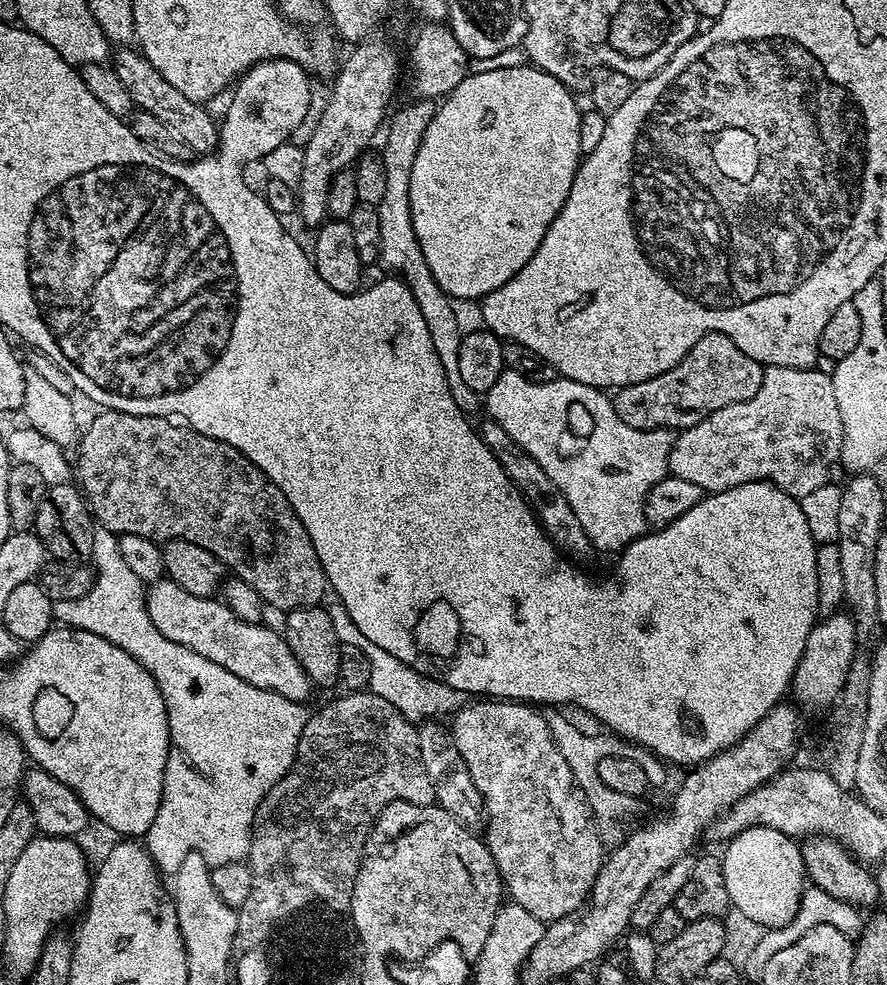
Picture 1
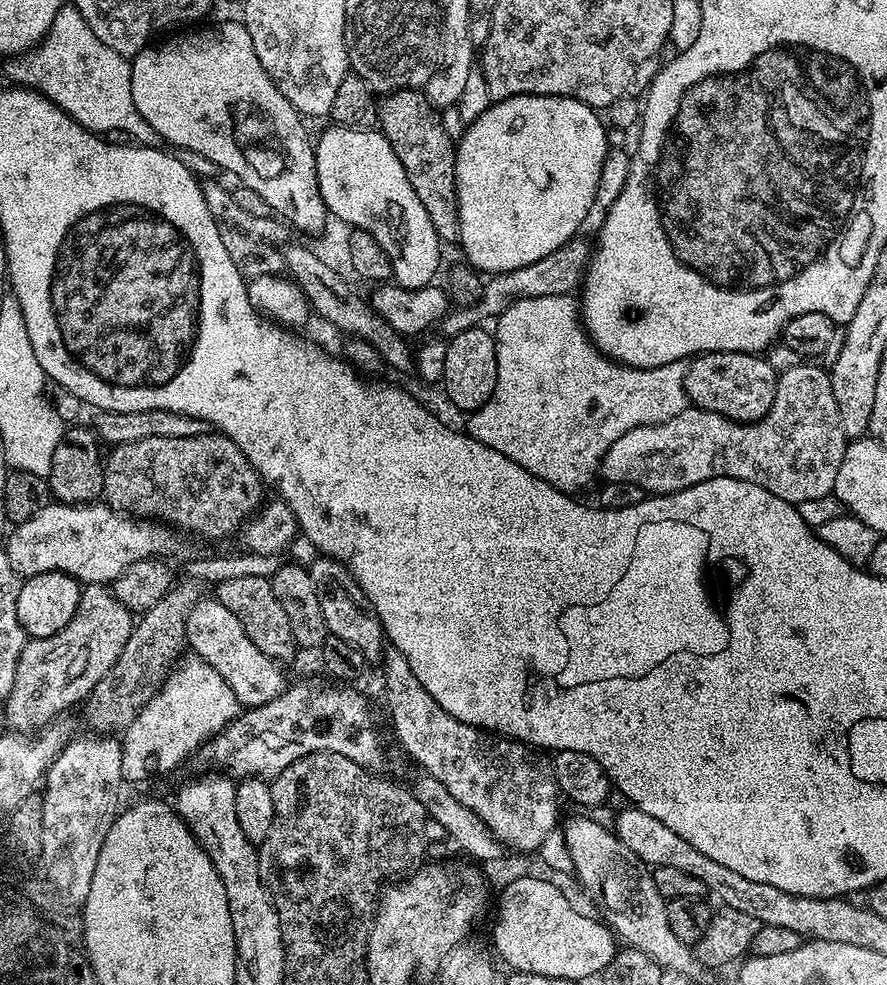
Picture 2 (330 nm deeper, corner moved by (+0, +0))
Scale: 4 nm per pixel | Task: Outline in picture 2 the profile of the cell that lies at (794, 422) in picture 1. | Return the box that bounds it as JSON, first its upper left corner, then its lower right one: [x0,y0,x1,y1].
[599,362,849,505]

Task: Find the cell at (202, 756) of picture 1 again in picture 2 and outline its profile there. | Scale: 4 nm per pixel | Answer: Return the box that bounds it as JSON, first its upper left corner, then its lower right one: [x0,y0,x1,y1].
[122,654,242,781]

